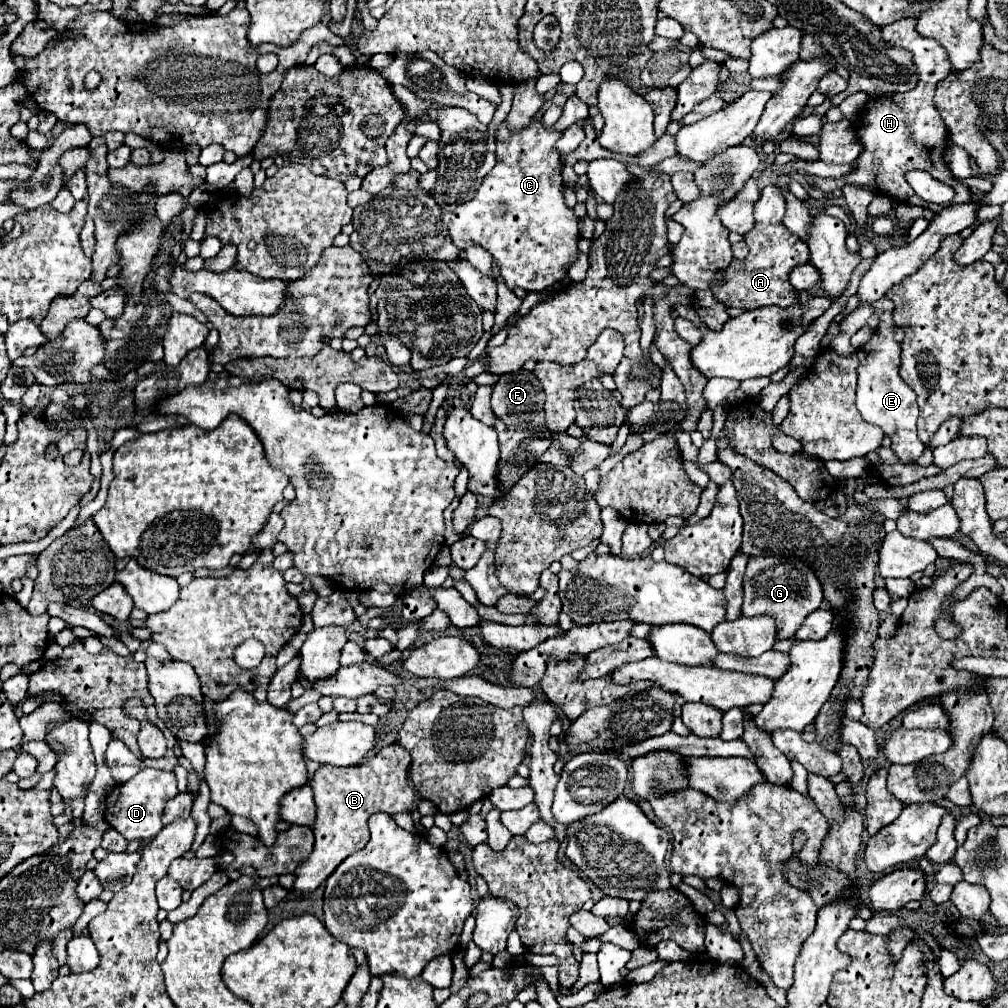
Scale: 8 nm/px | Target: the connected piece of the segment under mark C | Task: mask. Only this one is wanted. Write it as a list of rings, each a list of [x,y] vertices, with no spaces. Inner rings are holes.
[[[533,118],[519,132],[509,130],[507,122],[497,126],[497,164],[483,178],[473,200],[461,204],[457,210],[443,214],[441,220],[449,228],[453,244],[465,252],[471,244],[479,244],[487,250],[501,268],[501,278],[507,288],[523,288],[527,292],[541,292],[547,286],[565,278],[565,270],[577,260],[577,240],[579,240],[579,220],[563,202],[563,180],[561,180],[561,156],[555,142],[563,132],[555,126],[543,126],[541,118]]]

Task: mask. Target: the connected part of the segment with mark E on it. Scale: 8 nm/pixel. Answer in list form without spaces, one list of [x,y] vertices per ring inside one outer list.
[[[885,312],[881,316],[879,328],[871,336],[871,340],[859,348],[859,384],[857,384],[857,410],[859,414],[869,422],[879,426],[891,440],[891,450],[897,454],[897,458],[905,464],[913,464],[921,452],[925,450],[925,444],[917,436],[917,418],[919,408],[915,400],[915,392],[901,380],[899,376],[899,344],[893,338],[893,316],[891,312]]]

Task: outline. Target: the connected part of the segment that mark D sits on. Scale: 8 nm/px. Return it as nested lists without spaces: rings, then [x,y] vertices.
[[[143,768],[139,770],[129,782],[119,784],[105,800],[107,810],[105,810],[105,820],[109,822],[111,828],[115,828],[121,836],[125,836],[127,842],[133,840],[151,840],[161,832],[161,816],[163,808],[169,798],[173,798],[178,793],[177,780],[173,772],[161,772],[153,768]]]

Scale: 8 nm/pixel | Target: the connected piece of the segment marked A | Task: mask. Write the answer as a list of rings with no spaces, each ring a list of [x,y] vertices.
[[[765,186],[759,202],[755,204],[755,226],[745,234],[745,242],[749,246],[749,254],[743,260],[733,260],[733,264],[723,272],[725,282],[713,284],[711,290],[717,298],[725,300],[729,306],[755,310],[763,306],[793,306],[797,304],[799,292],[789,286],[789,272],[799,264],[809,262],[807,244],[789,232],[781,220],[785,214],[785,198],[781,196],[777,186]]]

